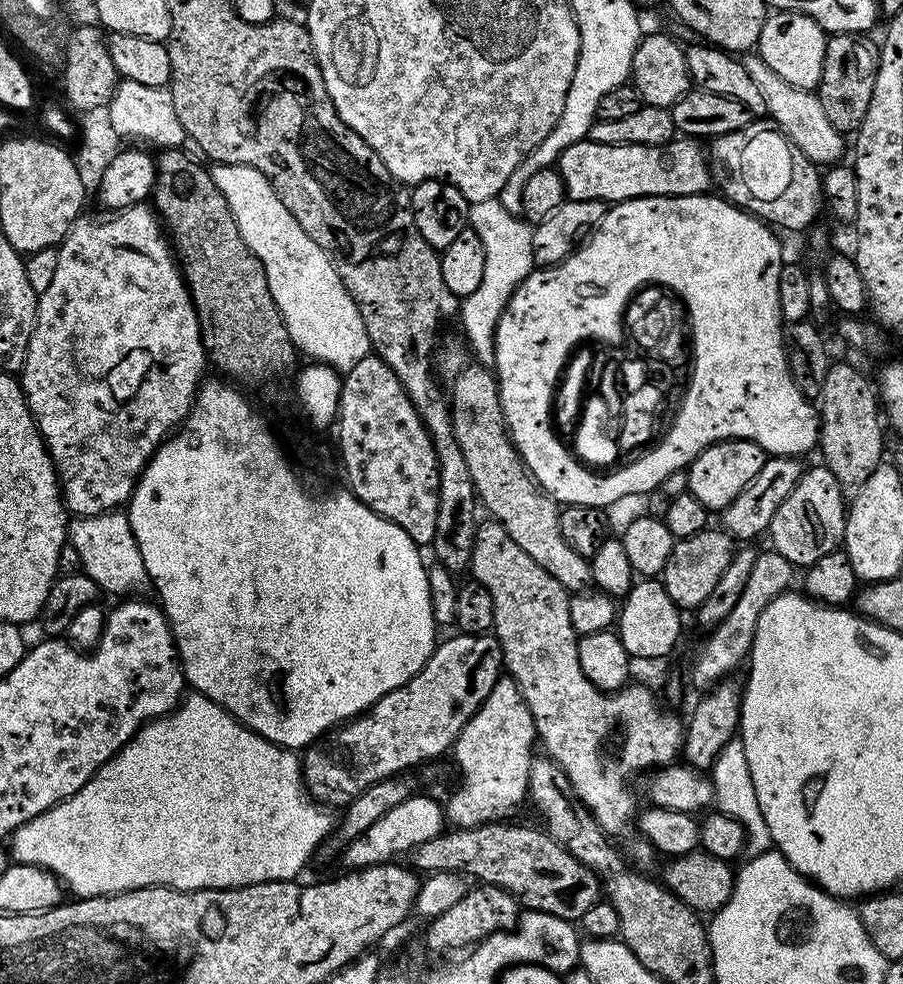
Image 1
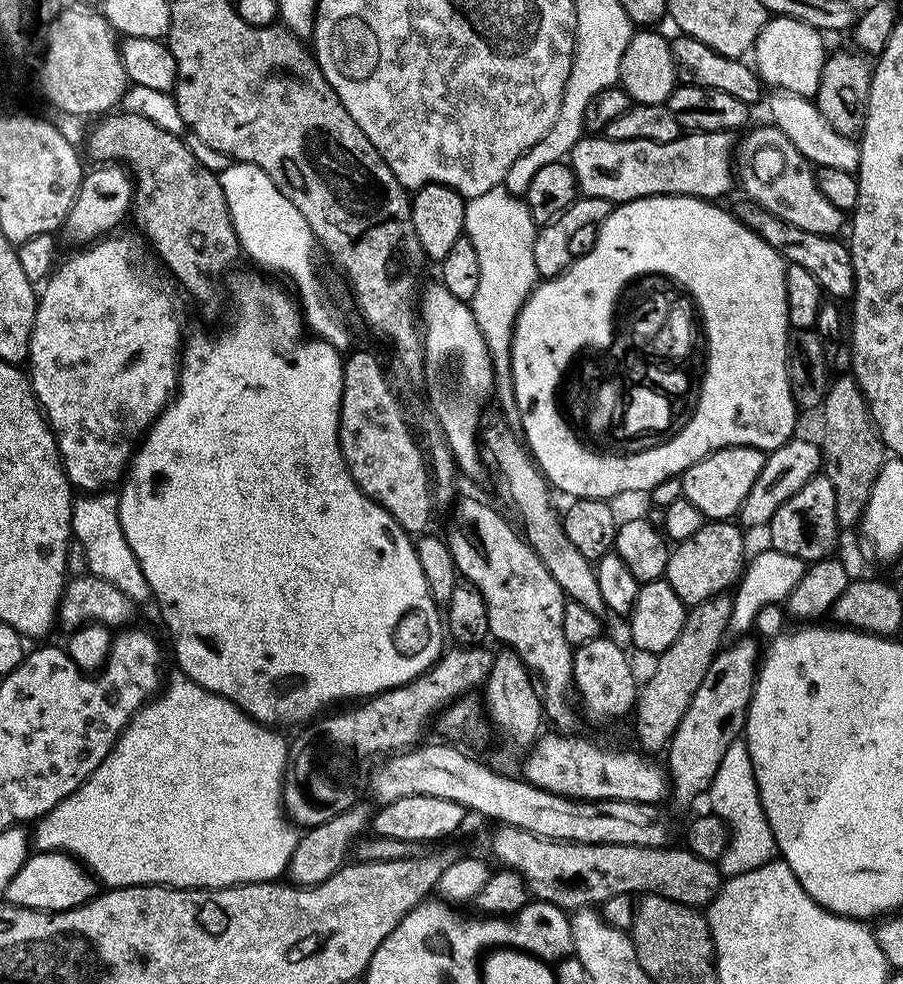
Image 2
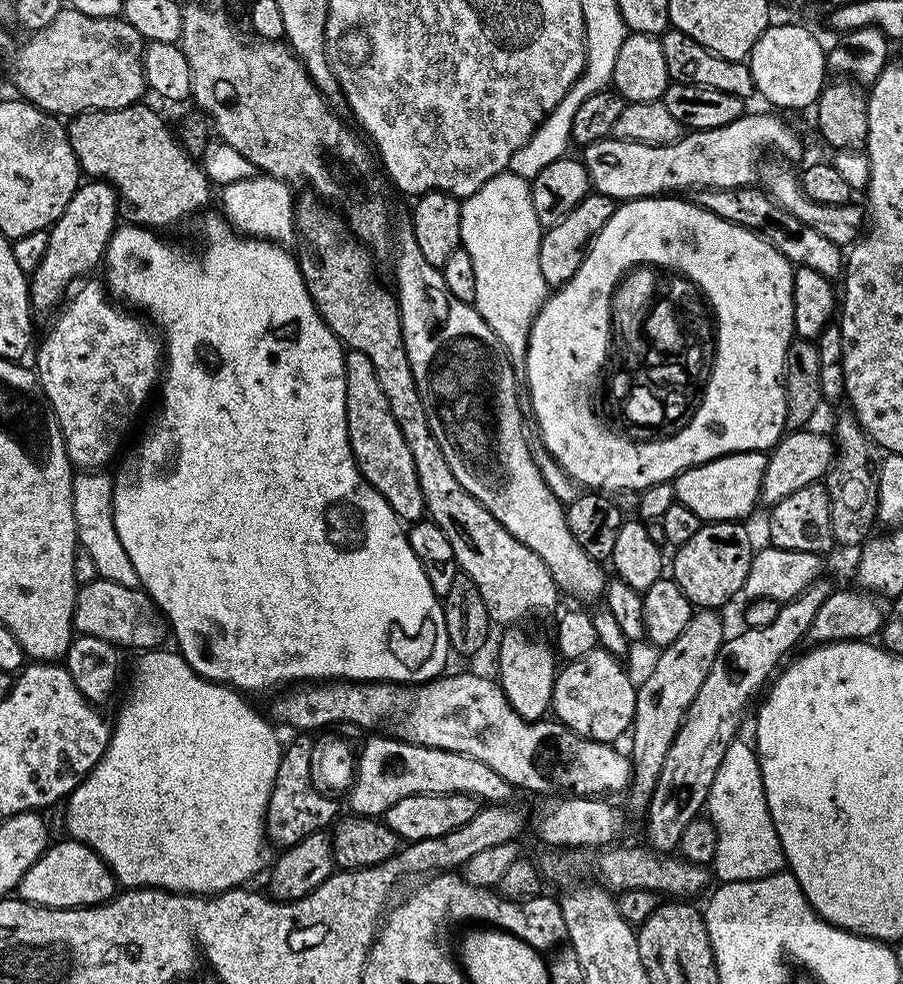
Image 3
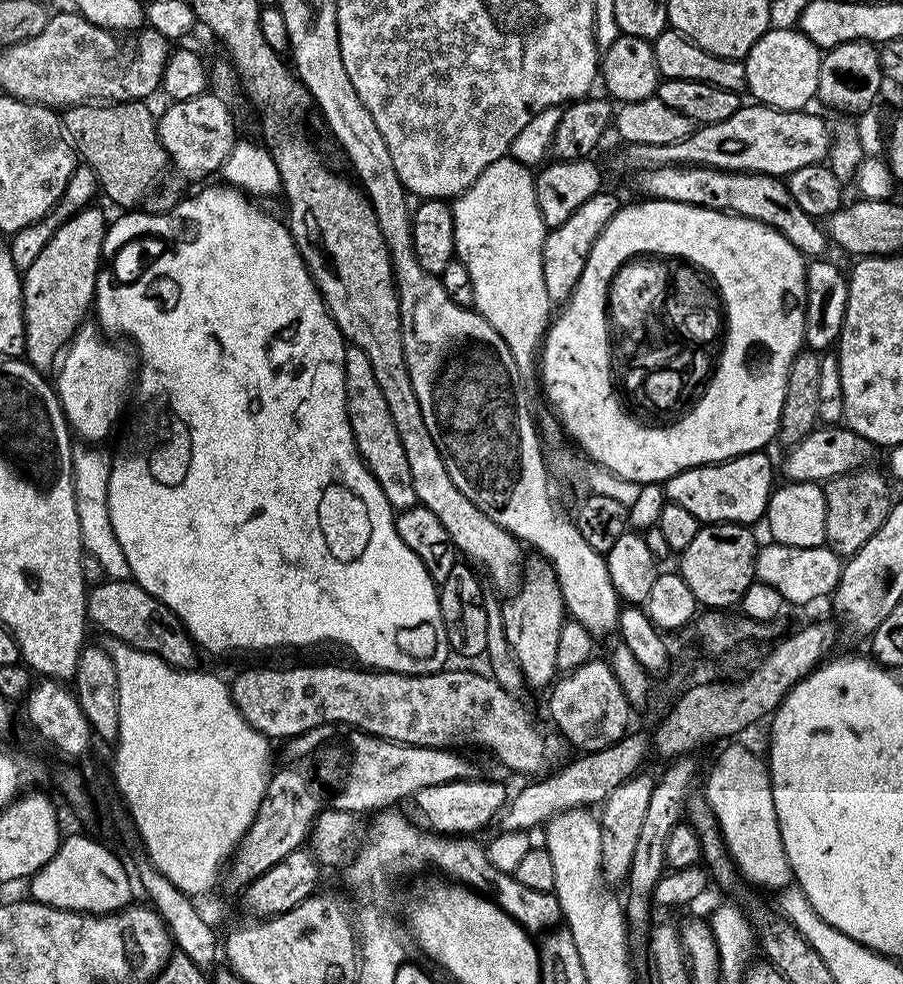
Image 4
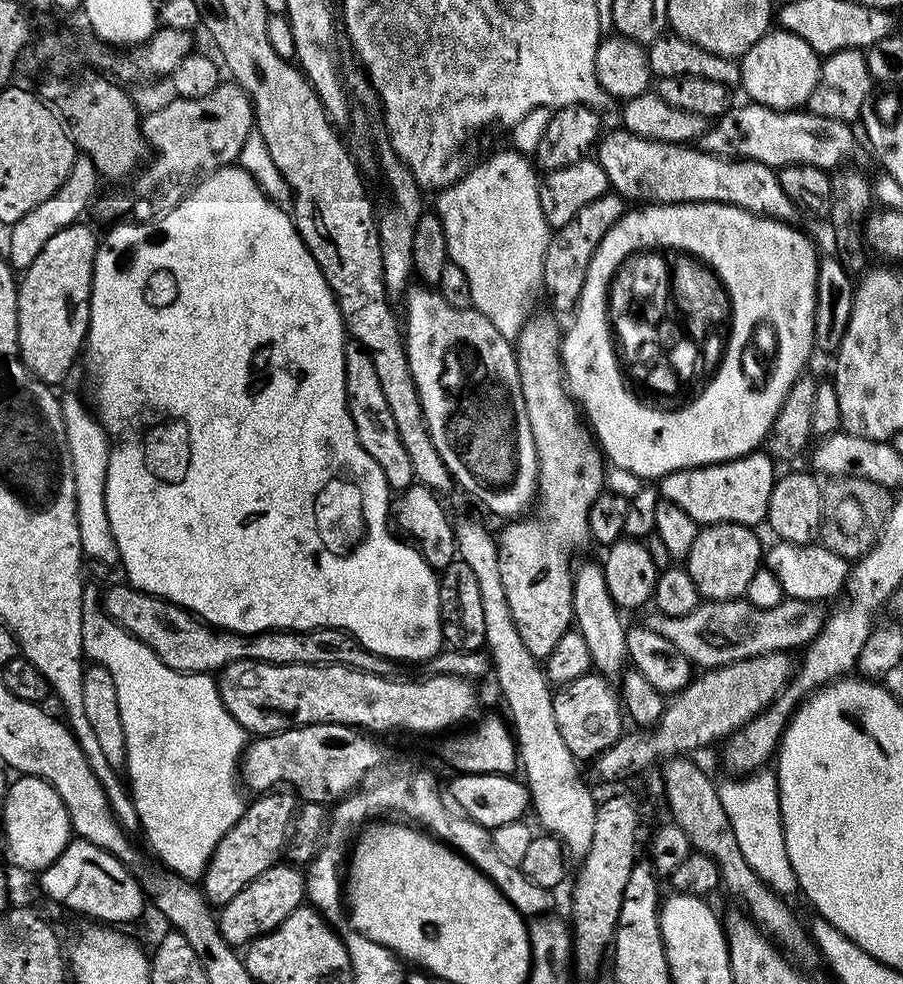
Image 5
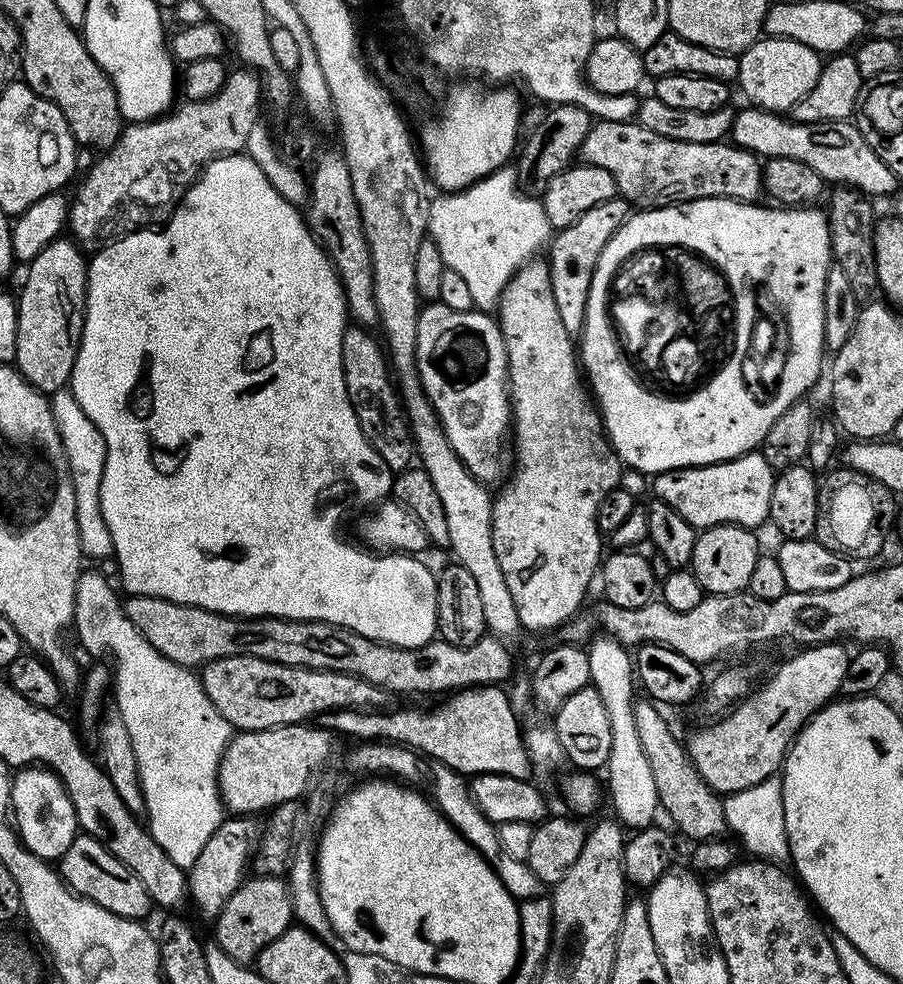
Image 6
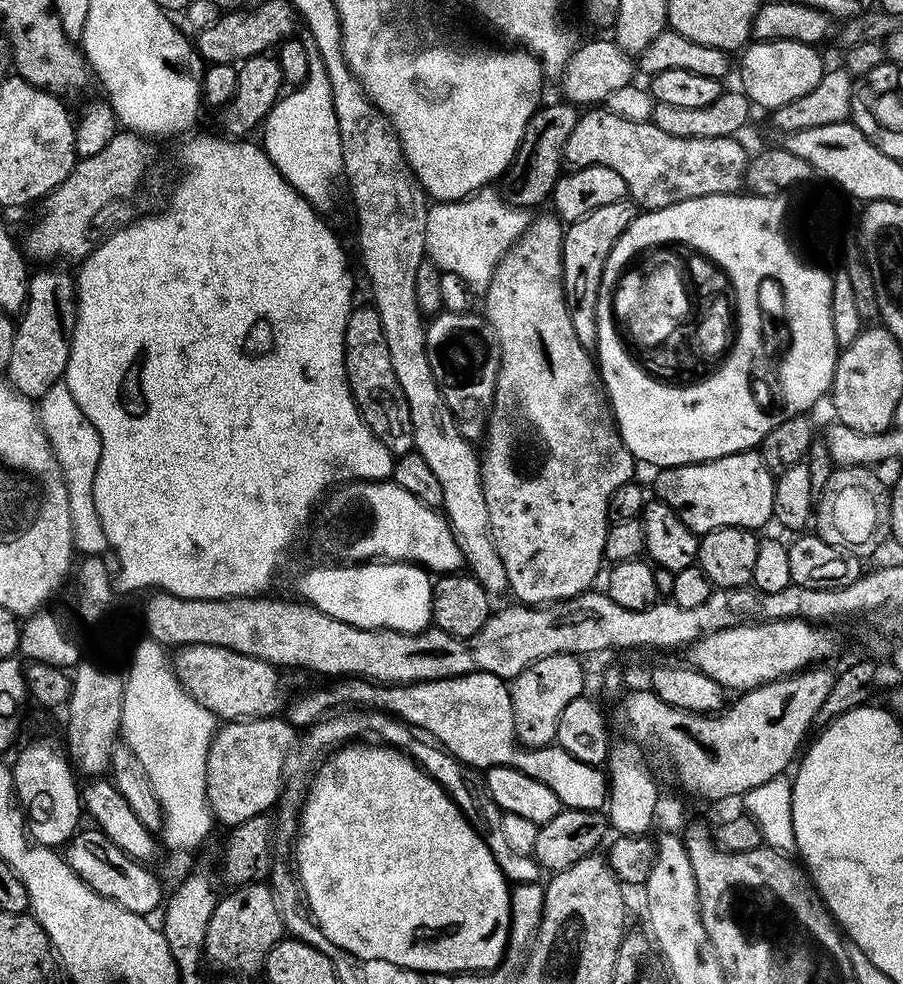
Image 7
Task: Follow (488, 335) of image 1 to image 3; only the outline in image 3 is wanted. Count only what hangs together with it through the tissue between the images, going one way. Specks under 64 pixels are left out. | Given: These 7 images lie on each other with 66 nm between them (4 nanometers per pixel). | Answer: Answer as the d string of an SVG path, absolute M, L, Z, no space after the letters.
M499 172L482 186L482 190L463 197L460 213L460 247L470 254L474 266L474 307L486 326L494 330L513 368L523 369L532 319L540 313L540 305L550 292L548 283L542 278L542 270L538 270L542 229L538 214L534 214L532 185L513 172Z

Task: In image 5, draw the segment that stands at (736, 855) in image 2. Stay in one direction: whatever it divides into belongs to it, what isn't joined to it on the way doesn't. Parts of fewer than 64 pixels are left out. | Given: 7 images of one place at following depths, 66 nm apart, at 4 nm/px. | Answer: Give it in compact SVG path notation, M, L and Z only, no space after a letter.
M760 770L737 778L728 778L717 785L719 801L730 820L738 848L764 883L777 895L790 896L799 889L793 868L789 866L789 855L785 850L784 828L781 826L780 796L775 773Z

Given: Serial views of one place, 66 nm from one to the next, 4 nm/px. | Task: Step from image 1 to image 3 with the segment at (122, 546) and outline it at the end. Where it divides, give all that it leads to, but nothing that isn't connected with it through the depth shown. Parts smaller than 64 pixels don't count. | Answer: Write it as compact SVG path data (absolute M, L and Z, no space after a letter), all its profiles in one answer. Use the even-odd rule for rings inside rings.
M80 470L72 477L72 505L76 523L76 539L79 547L88 555L96 567L95 575L102 580L118 582L118 586L140 587L138 570L126 555L118 530L114 530L114 486L113 477L104 470ZM108 475L108 476L107 476Z

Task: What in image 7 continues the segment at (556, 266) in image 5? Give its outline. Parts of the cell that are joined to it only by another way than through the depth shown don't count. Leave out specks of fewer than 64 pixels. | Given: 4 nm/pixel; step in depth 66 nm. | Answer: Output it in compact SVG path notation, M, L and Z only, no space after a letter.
M631 198L610 202L586 214L578 222L567 225L562 242L562 290L566 298L566 310L570 310L570 322L574 325L574 334L584 348L596 346L596 295L602 286L602 274L606 270L606 258L614 250L614 242L622 238L626 226L634 222L638 215L638 205Z

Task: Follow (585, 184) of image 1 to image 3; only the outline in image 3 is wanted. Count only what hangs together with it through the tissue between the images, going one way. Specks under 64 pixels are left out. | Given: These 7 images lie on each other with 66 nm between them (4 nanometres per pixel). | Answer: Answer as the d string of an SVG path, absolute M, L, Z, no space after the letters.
M771 111L751 112L727 126L718 126L718 130L689 131L674 143L662 146L615 138L583 145L582 159L588 183L595 191L617 202L680 194L683 188L735 190L751 185L755 181L752 179L756 176L756 167L767 152L777 152L788 160L796 160L804 152L799 134L780 117L783 115Z

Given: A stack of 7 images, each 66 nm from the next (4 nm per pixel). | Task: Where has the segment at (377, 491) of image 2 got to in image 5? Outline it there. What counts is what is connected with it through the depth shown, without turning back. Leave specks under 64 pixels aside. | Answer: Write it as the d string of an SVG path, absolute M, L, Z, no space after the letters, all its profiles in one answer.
M345 343L344 365L348 409L356 427L358 442L362 442L366 454L370 454L370 458L374 458L374 462L382 466L382 474L386 474L389 489L403 490L410 487L414 482L410 457L398 438L398 426L394 426L394 417L390 415L390 406L386 402L386 394L382 394L382 385L378 382L378 374L374 371L370 354L360 344Z

